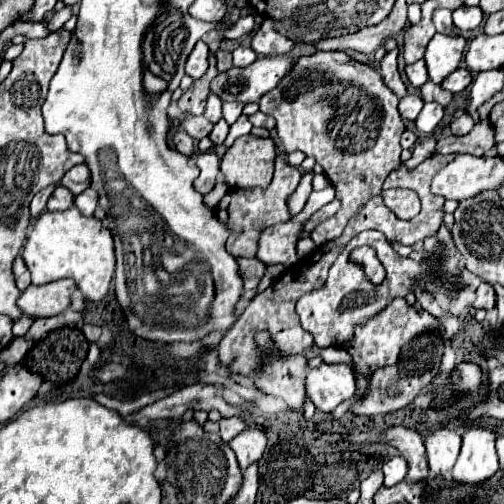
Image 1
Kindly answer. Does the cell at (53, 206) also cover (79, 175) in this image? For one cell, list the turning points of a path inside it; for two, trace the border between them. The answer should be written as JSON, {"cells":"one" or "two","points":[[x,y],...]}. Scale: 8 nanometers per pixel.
{"cells":"two","points":[[60,183],[62,184],[62,186],[64,186],[64,188],[70,190],[70,192],[74,196]]}

